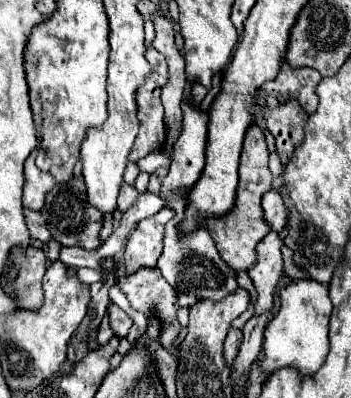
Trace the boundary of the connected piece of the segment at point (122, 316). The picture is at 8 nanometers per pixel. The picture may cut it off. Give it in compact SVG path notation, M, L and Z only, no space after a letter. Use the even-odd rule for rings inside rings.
M110 304L110 328L118 338L124 338L132 324L134 324L132 318L122 308L118 308L116 304Z

